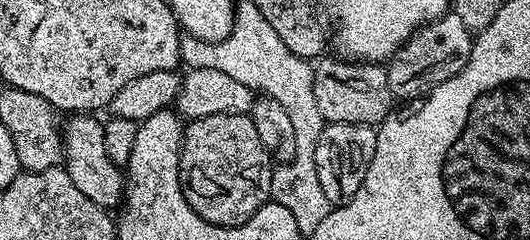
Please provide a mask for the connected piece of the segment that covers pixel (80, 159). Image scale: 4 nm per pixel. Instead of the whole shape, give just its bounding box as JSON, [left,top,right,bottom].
[62,114,126,210]

